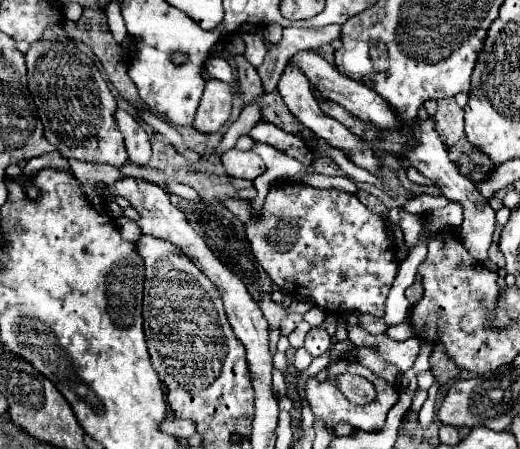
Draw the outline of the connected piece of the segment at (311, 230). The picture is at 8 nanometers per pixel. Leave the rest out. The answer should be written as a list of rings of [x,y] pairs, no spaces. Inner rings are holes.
[[[305,183],[273,185],[267,197],[263,199],[257,219],[251,217],[251,199],[221,199],[221,203],[243,221],[245,235],[251,243],[251,251],[281,291],[299,299],[313,301],[323,311],[331,313],[357,311],[371,313],[375,317],[385,315],[385,299],[393,285],[393,279],[397,277],[399,265],[395,261],[393,243],[385,229],[385,219],[381,215],[371,213],[357,199],[357,195],[339,189],[315,189]]]

